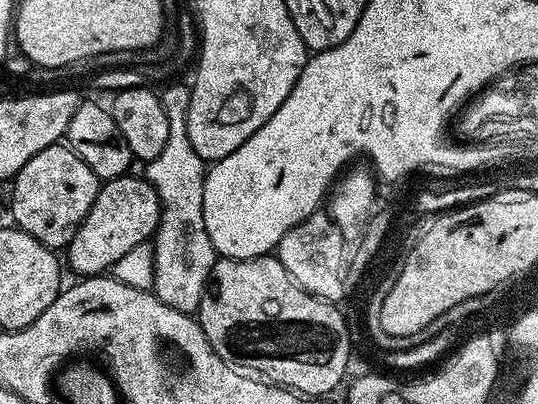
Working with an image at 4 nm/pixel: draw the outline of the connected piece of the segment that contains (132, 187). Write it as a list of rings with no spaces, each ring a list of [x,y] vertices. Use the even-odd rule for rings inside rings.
[[[124,174],[100,183],[99,193],[89,210],[89,214],[85,214],[81,226],[75,231],[71,243],[65,249],[65,255],[67,255],[67,260],[65,256],[66,267],[68,264],[76,272],[76,277],[98,276],[106,273],[108,270],[114,269],[117,258],[129,254],[129,250],[133,250],[133,246],[148,243],[157,232],[160,218],[158,192],[150,181],[142,175],[131,175]]]

